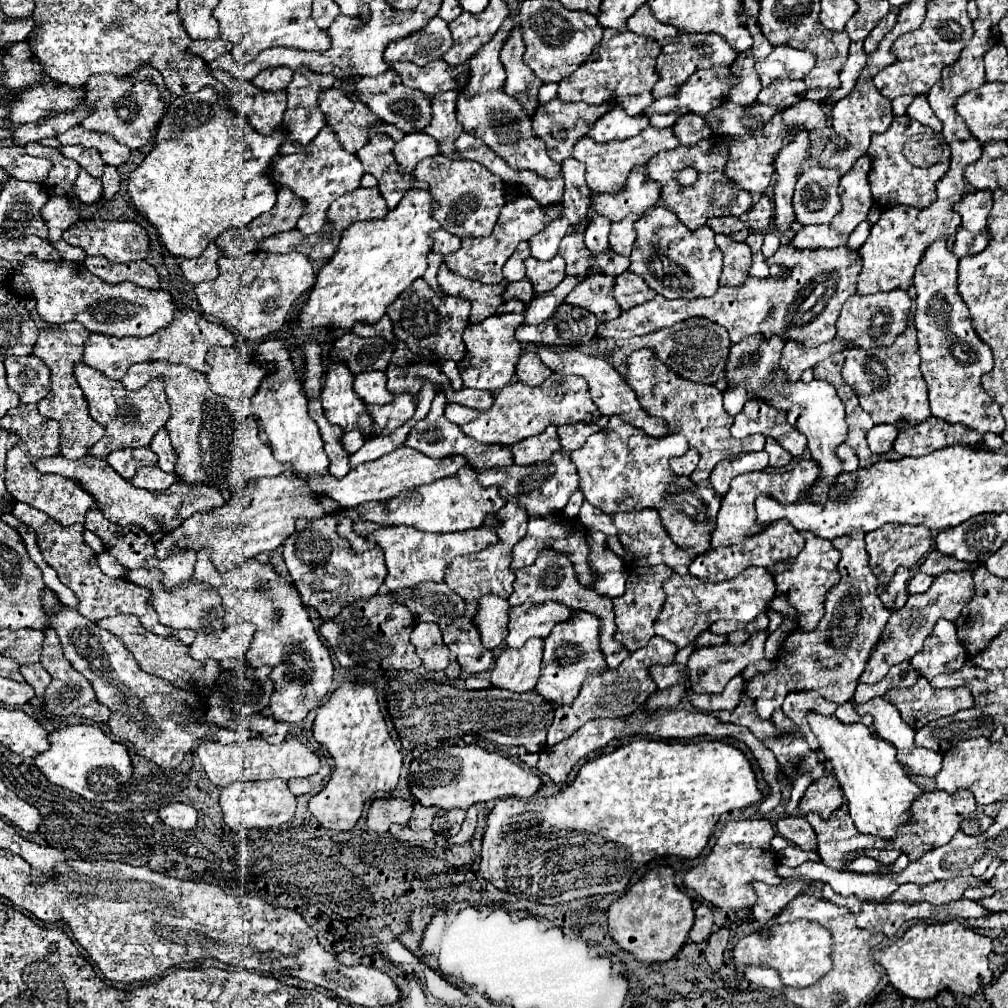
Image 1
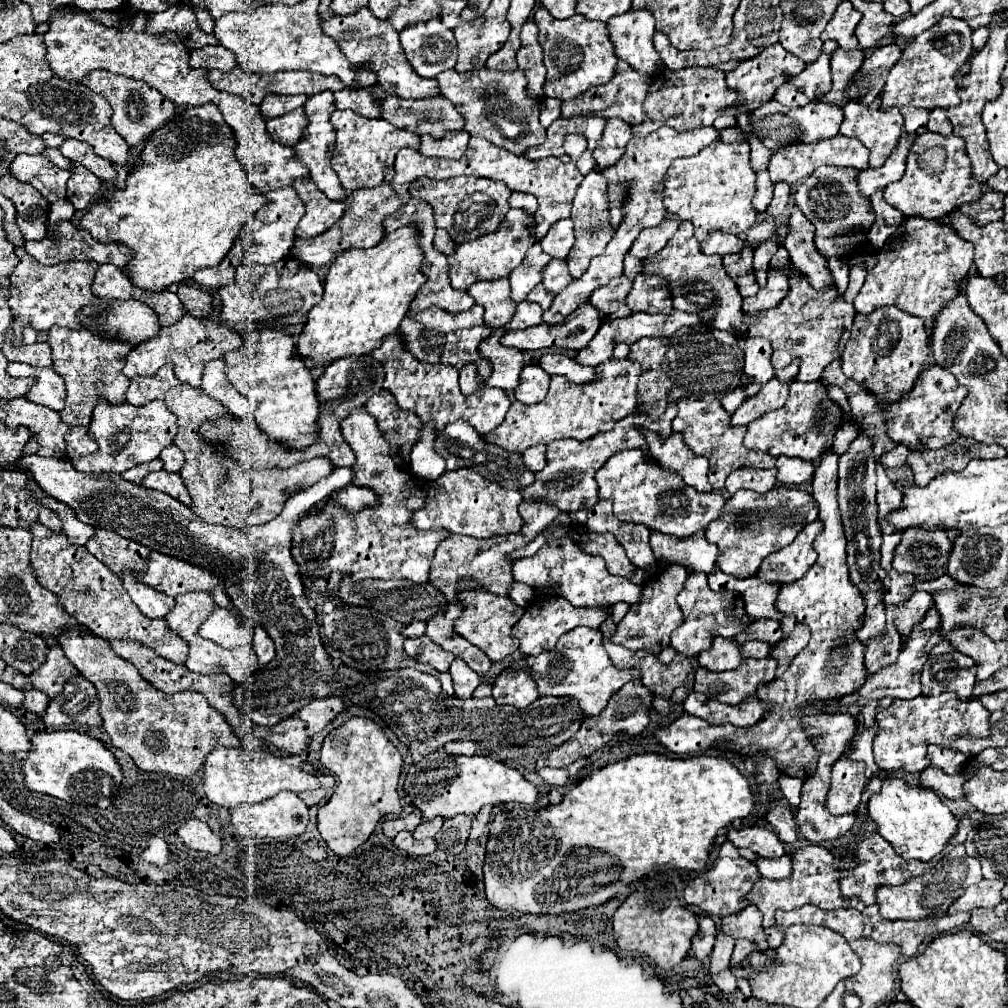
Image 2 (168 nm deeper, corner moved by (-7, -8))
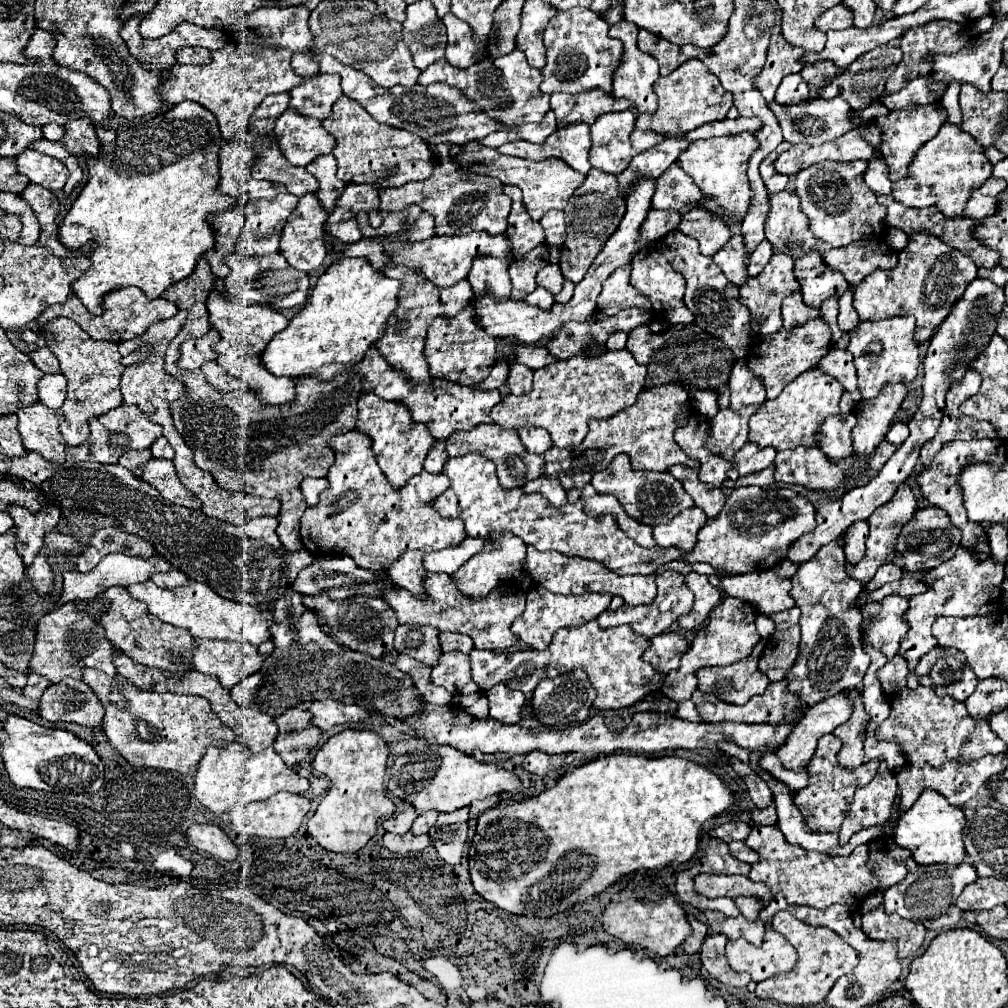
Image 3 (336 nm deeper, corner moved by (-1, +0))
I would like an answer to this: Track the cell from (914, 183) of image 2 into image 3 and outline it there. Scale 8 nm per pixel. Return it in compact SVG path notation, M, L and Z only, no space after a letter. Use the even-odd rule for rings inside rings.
M944 124L940 132L920 146L908 166L908 176L892 184L892 196L896 202L912 208L936 206L944 216L960 216L972 190L980 188L984 180L992 176L992 164L984 156L982 146L974 138L962 132L956 124Z

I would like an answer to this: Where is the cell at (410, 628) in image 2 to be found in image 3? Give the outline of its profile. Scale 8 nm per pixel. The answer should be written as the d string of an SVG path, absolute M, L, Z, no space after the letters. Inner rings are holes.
M426 574L424 588L430 594L430 600L418 600L404 588L394 588L386 594L386 602L394 608L396 618L400 624L420 624L420 626L434 626L440 632L454 630L460 634L468 634L474 640L474 648L478 650L506 650L516 644L518 636L510 632L510 624L516 616L524 612L524 594L516 588L504 586L494 588L488 596L476 600L472 596L464 596L456 584L456 578L450 574Z

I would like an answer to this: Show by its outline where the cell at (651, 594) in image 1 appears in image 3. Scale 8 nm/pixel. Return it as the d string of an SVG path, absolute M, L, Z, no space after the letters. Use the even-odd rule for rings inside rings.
M664 572L660 576L656 576L656 586L658 586L658 594L650 604L642 604L642 606L620 606L618 610L606 610L602 612L596 620L600 624L600 628L612 628L612 626L620 626L620 624L628 624L636 634L642 636L658 636L662 632L666 632L670 628L672 622L676 622L682 614L688 614L694 602L692 592L688 590L688 586L684 584L684 576L678 572Z

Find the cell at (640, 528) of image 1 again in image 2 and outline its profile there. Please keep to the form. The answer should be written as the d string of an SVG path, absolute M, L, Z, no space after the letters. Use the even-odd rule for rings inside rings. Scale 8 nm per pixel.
M700 530L684 539L674 536L662 536L660 532L650 534L650 546L656 558L666 558L668 562L680 562L684 566L692 566L694 572L708 574L718 556L718 548L706 542L705 531Z

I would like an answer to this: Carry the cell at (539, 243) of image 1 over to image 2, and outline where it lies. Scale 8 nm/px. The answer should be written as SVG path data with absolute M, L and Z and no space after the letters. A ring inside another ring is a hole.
M560 220L556 222L548 234L542 238L542 248L546 254L550 254L552 258L560 258L566 260L572 244L574 244L574 222L568 220Z

